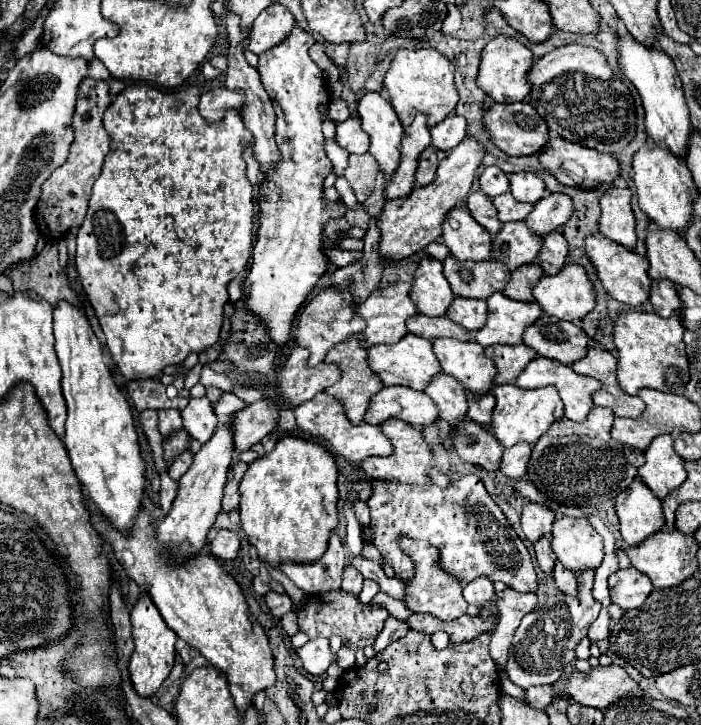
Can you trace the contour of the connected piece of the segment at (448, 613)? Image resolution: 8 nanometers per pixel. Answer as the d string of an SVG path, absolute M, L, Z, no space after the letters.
M402 536L399 543L415 562L415 576L405 582L405 598L403 598L405 606L415 614L425 612L425 614L431 614L431 616L445 620L445 622L463 616L467 612L467 602L463 600L463 594L461 594L461 590L463 590L461 582L457 578L451 578L451 574L447 574L439 566L439 548L429 542L411 540L406 536Z

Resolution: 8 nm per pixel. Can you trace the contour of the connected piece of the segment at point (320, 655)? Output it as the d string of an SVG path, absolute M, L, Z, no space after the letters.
M327 638L309 640L305 646L297 648L297 654L303 662L303 668L313 676L323 676L327 666L333 660L333 652L329 650L329 640Z

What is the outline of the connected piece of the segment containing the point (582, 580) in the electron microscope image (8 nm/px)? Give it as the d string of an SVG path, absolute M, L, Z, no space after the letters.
M585 570L577 574L579 582L579 596L567 596L559 594L547 600L543 608L533 610L521 620L521 626L517 628L513 636L513 644L509 648L509 660L505 666L505 672L509 680L523 690L531 686L543 686L543 684L555 684L565 668L575 660L575 648L577 644L587 636L587 630L591 622L599 616L601 604L591 596L593 586L593 570Z

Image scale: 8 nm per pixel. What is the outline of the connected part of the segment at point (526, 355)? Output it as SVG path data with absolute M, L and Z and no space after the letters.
M507 344L487 346L485 348L485 354L497 366L495 384L515 384L515 378L523 372L523 368L533 358L537 358L537 352L531 350L525 344L517 344L517 346L507 346Z

